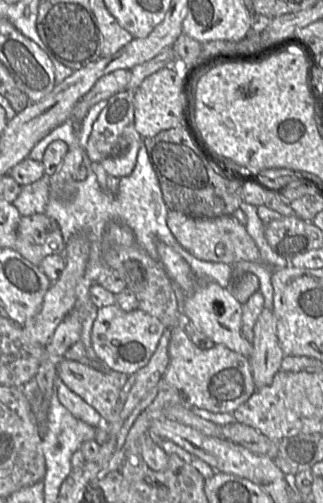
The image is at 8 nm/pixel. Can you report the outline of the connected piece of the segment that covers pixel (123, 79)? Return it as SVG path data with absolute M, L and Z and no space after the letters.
M119 69L101 77L76 104L70 114L74 130L79 135L82 122L89 109L102 100L126 90L130 79L130 70Z

